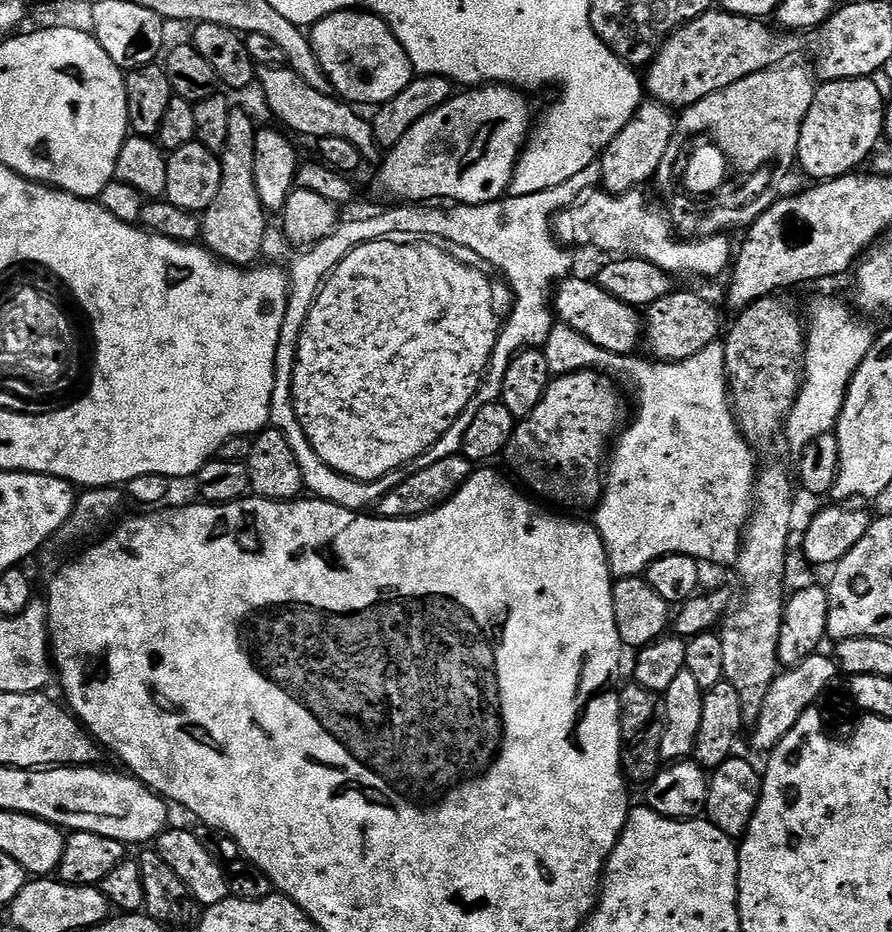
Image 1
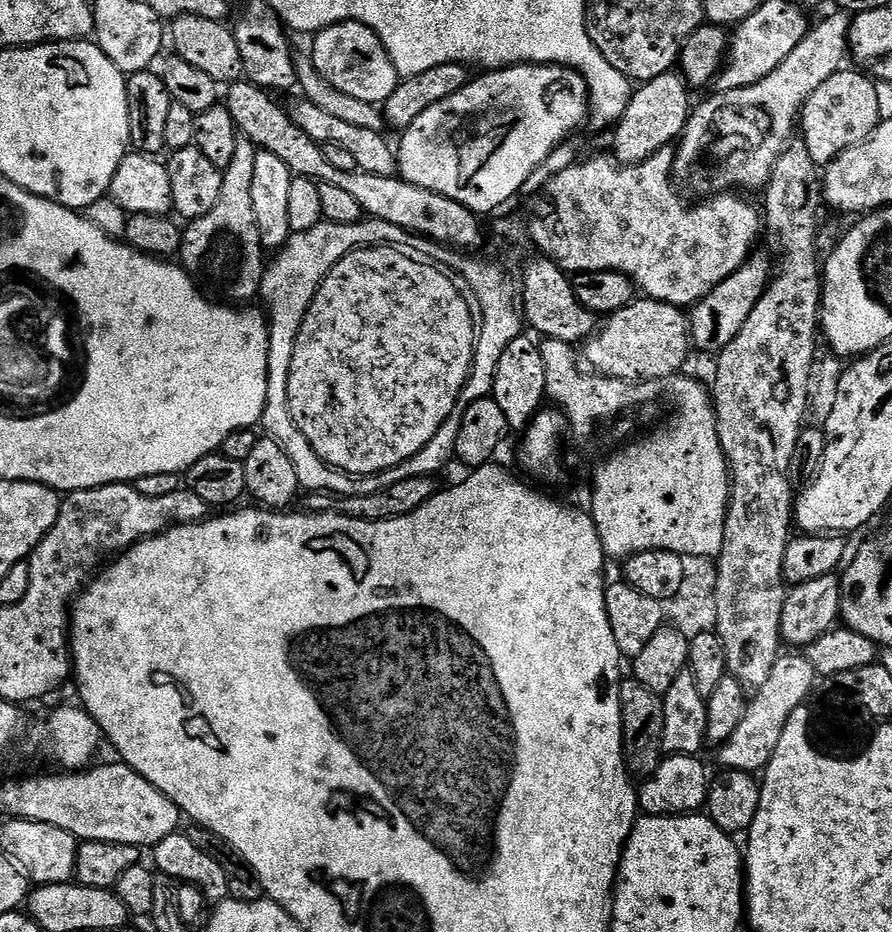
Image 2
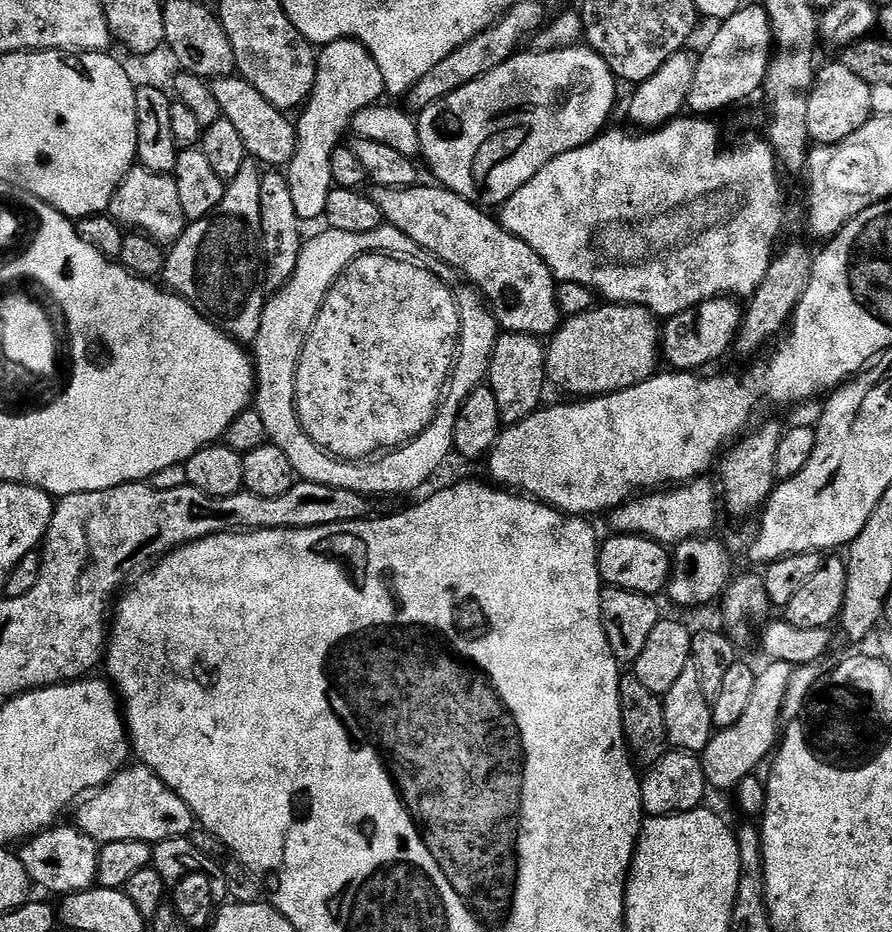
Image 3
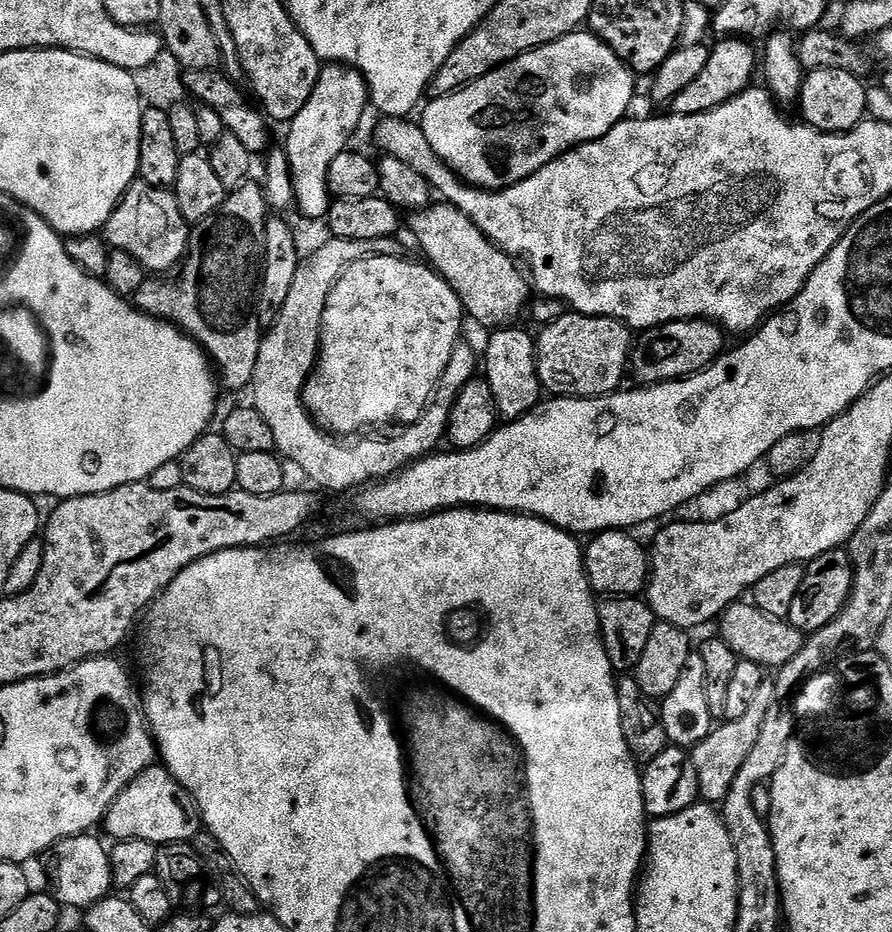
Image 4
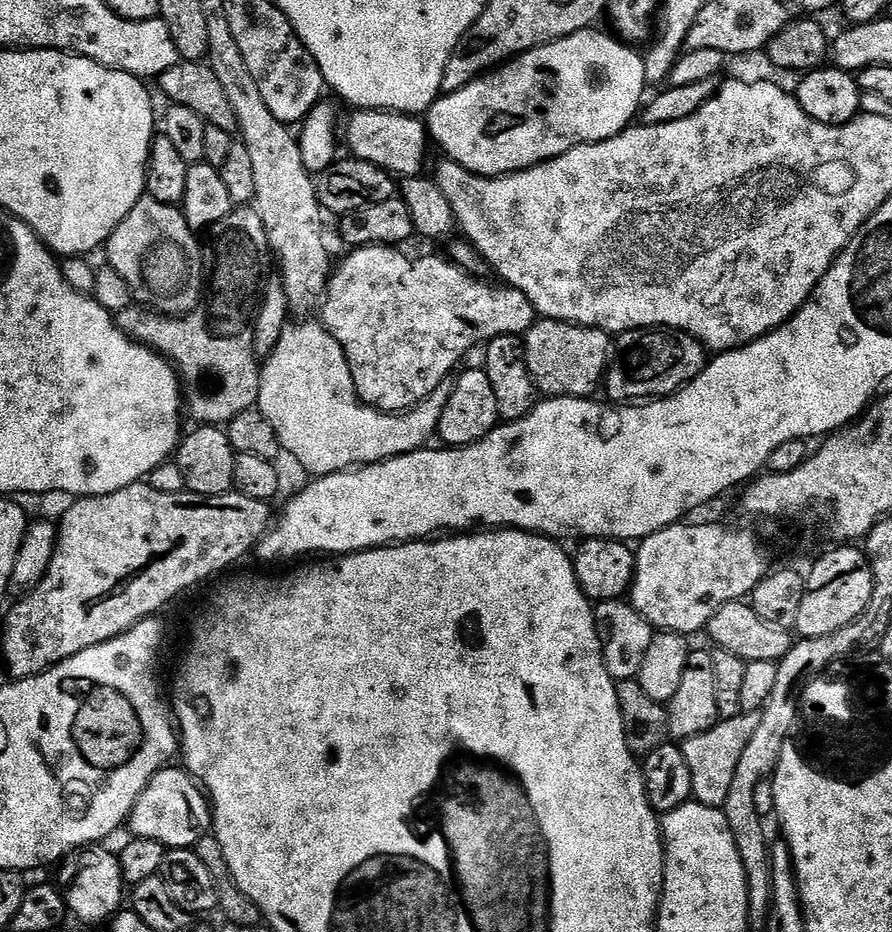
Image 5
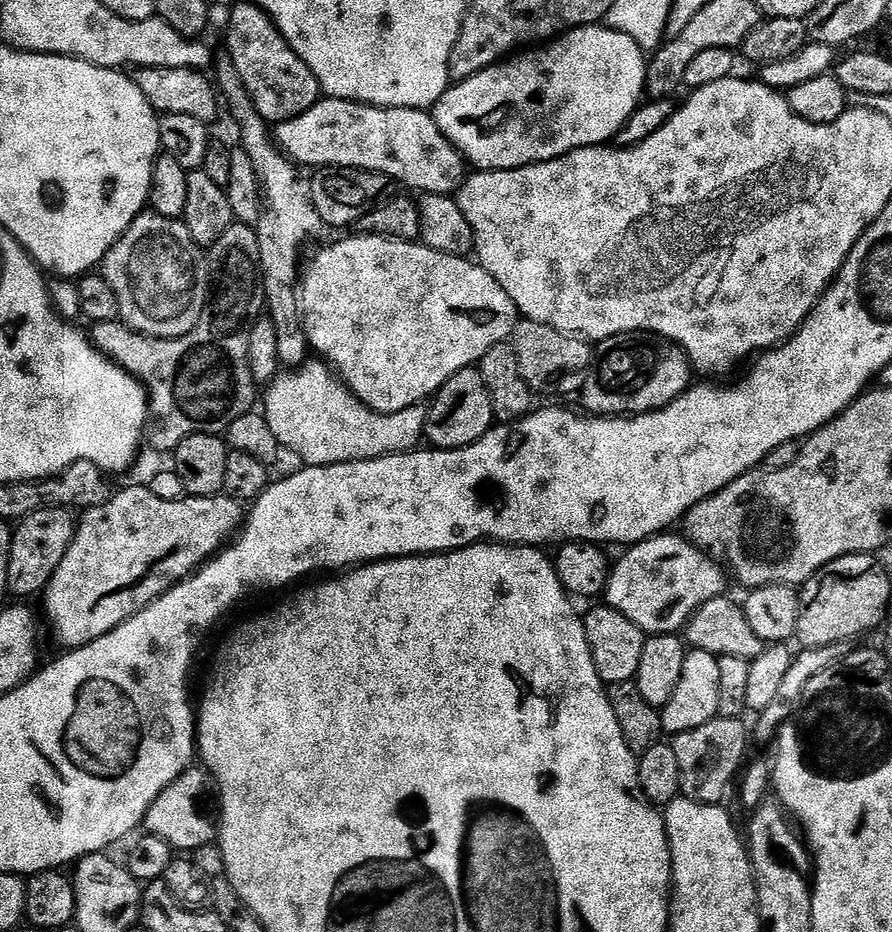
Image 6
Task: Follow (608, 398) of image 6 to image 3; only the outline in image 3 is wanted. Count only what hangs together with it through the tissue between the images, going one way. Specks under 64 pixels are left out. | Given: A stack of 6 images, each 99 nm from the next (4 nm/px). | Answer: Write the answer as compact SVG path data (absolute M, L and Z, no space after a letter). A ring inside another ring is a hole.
M715 296L678 316L673 316L662 328L662 360L669 369L695 373L715 360L720 360L735 345L740 330L742 308L735 299Z

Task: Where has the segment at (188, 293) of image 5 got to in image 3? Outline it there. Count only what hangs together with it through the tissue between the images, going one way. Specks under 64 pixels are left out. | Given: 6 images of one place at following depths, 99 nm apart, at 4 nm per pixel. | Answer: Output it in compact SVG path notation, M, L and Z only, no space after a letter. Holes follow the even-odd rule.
M134 166L124 175L124 180L116 187L116 193L108 203L107 215L111 216L121 229L141 232L149 236L161 246L171 246L184 233L186 221L182 214L182 202L178 202L178 186L171 175L163 172L151 172L145 168Z

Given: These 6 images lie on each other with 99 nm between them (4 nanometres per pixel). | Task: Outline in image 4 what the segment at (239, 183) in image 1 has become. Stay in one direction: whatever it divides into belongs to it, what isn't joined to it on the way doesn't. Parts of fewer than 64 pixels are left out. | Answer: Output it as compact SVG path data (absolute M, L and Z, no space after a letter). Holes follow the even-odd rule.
M249 182L241 188L234 188L229 191L228 196L224 200L224 205L220 211L215 212L212 216L208 216L201 224L195 225L188 233L188 251L184 253L182 263L179 265L178 273L180 277L177 280L168 280L172 278L146 278L142 282L142 286L136 292L134 303L137 308L141 308L146 314L156 316L159 320L166 320L187 332L205 352L208 353L208 359L218 369L219 379L229 388L230 391L236 392L239 388L247 389L251 385L254 378L254 366L258 362L258 350L260 349L260 341L262 339L262 325L260 322L260 313L256 310L256 302L260 291L260 281L262 279L262 269L264 267L264 226L270 219L270 209L268 199L264 197L263 187L259 183Z

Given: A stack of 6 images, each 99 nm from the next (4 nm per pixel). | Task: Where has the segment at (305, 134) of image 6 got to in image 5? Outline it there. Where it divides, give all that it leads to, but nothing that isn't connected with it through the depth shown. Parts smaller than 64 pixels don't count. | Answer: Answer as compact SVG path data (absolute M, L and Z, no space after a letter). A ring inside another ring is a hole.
M356 110L351 113L348 125L343 125L342 140L348 143L348 148L353 157L357 160L365 160L379 168L385 168L396 178L407 178L418 176L425 171L424 159L428 156L430 149L430 137L423 119L417 118L412 114L402 112L381 112L379 110Z

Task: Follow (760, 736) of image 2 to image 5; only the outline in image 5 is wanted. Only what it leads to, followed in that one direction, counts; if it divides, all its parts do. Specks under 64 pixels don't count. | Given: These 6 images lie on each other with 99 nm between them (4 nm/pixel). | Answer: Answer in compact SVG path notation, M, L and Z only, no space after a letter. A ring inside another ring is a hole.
M741 712L740 715L721 720L710 730L694 734L694 738L683 741L686 766L690 766L692 800L711 808L723 809L726 794L730 794L730 785L734 782L734 770L738 770L738 761L758 727L759 712Z

